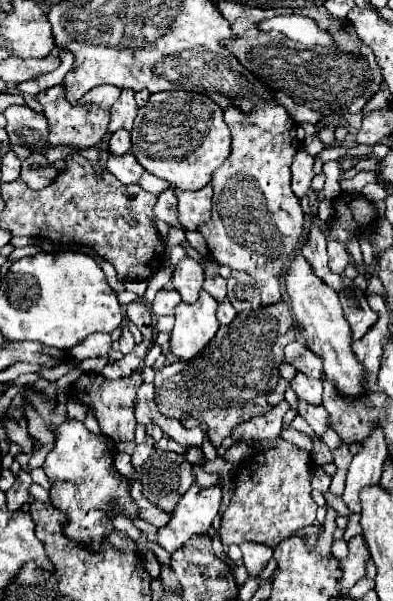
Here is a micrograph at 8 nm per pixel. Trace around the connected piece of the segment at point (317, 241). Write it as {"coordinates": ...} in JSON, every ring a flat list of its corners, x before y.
{"coordinates":[[312,225,310,231,308,231,308,237,306,241,302,243,302,255,308,257,308,263,312,265,314,273,326,283,330,285,332,289,340,291,342,289,342,279,340,275,334,275,330,269,328,269,328,257,326,257,326,237,324,233]]}

